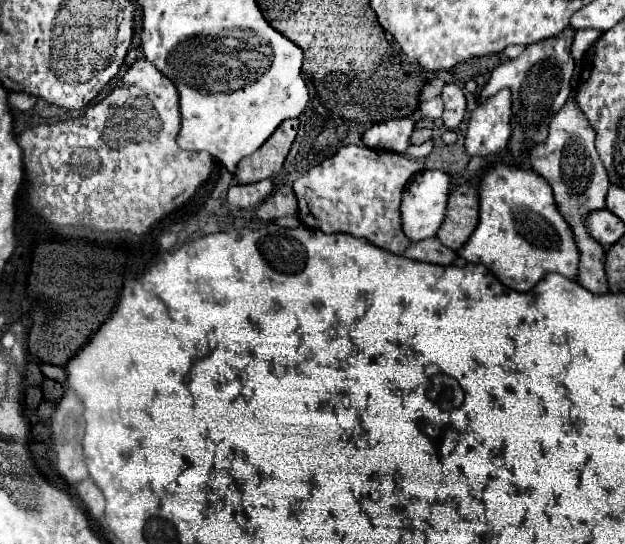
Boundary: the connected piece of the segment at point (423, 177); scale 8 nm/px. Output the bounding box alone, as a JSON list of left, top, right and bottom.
[400,168,450,242]

